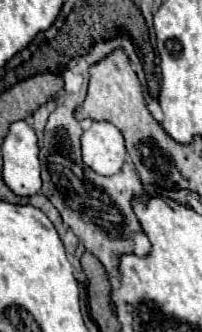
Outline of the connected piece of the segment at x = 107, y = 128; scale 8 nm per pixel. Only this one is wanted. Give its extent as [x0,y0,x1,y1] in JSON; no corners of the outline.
[81,122,125,176]

